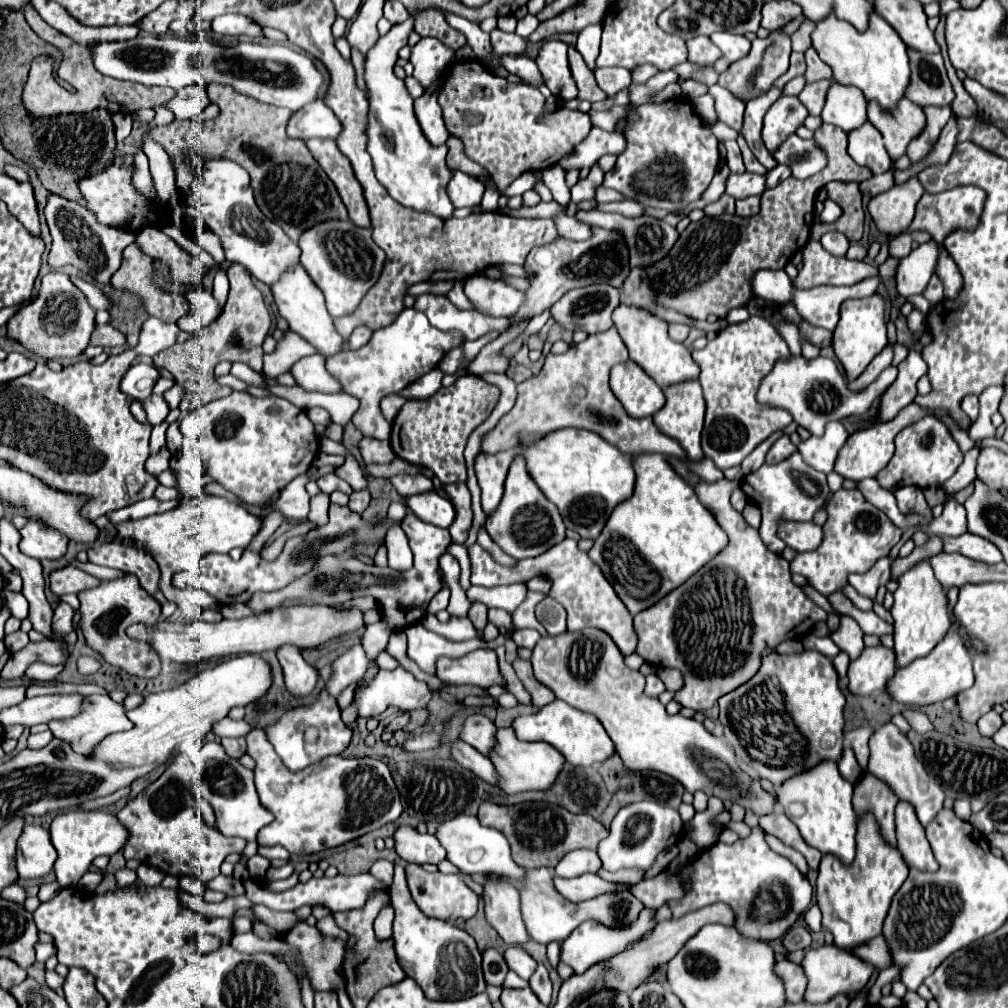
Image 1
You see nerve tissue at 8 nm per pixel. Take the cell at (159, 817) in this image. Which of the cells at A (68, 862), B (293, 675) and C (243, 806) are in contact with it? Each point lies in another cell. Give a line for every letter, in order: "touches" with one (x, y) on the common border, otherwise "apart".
A: touches (126, 829)
B: apart
C: touches (231, 836)

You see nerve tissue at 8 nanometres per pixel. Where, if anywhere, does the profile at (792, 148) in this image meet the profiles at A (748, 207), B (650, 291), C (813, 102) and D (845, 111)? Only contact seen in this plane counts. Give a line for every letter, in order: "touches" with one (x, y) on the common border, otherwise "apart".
A: apart
B: touches (817, 171)
C: apart
D: apart

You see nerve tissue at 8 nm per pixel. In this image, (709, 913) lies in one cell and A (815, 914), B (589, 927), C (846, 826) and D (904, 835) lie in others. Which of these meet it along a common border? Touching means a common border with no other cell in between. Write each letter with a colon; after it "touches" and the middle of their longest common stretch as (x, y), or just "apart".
A: apart
B: touches (614, 955)
C: apart
D: apart

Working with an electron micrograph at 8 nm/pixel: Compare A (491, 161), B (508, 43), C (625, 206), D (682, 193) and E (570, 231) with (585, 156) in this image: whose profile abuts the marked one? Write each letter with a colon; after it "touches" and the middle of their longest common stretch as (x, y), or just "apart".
A: touches (574, 146)
B: apart
C: apart
D: touches (625, 145)
E: apart

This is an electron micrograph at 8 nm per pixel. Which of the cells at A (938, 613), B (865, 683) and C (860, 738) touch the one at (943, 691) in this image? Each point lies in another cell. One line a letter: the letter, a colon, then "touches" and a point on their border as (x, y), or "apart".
A: touches (930, 652)
B: touches (890, 678)
C: apart

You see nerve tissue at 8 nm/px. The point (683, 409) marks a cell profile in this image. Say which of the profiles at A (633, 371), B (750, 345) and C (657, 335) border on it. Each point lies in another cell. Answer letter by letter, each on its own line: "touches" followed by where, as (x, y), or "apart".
A: touches (664, 402)
B: touches (703, 417)
C: touches (679, 382)

